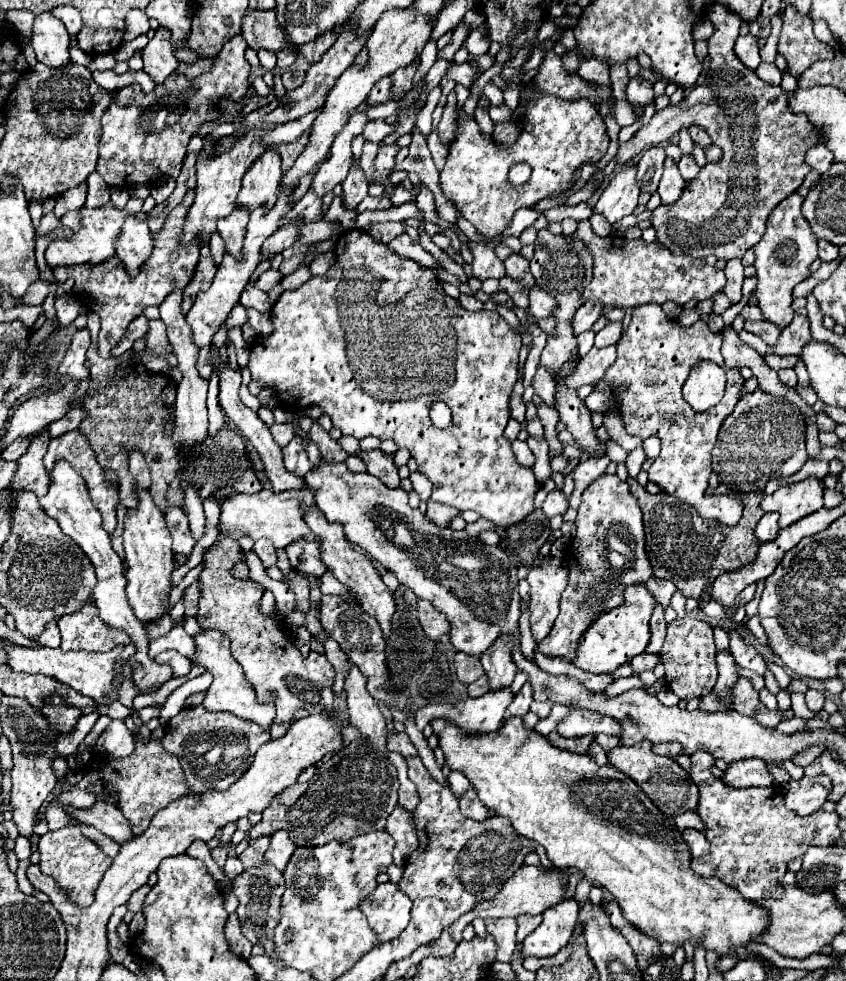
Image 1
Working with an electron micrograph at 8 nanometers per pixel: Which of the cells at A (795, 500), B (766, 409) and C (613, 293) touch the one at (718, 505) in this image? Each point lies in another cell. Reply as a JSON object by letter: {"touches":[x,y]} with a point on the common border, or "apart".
{"A":"apart","B":{"touches":[719,430]},"C":{"touches":[646,303]}}

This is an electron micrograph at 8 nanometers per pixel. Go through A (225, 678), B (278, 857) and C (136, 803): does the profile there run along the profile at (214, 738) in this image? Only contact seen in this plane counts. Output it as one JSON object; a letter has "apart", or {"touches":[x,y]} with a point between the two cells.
{"A":{"touches":[235,715]},"B":"apart","C":{"touches":[179,763]}}

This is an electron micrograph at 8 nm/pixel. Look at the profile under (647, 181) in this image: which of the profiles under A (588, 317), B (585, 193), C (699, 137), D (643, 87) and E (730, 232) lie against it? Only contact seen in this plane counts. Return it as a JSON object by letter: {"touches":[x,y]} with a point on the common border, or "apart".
{"A":"apart","B":"apart","C":"apart","D":"apart","E":{"touches":[653,146]}}

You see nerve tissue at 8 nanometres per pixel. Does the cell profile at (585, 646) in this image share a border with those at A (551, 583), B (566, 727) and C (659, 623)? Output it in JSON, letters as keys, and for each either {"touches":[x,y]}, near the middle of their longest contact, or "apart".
{"A":"apart","B":"apart","C":{"touches":[649,629]}}

